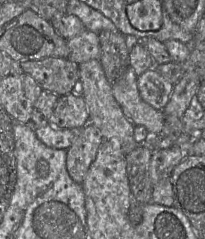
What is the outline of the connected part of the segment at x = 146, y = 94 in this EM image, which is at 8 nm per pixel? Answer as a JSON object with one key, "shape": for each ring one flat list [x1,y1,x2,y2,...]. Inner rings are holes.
{"shape":[[157,66,139,75,137,85,142,100,160,111,166,106,173,91,173,84,160,74]]}

